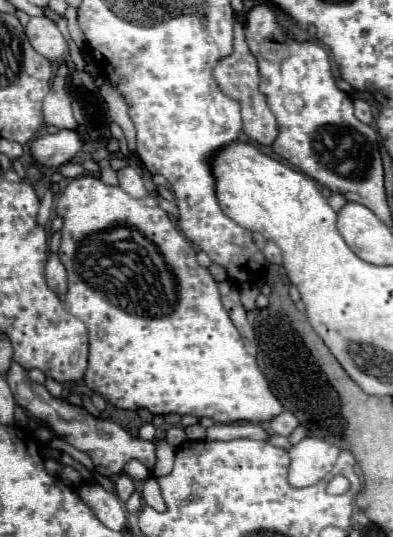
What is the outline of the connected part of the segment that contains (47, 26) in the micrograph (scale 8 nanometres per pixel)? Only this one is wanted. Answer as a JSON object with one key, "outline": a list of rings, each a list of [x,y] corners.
{"outline":[[[48,16],[30,18],[30,22],[26,26],[26,36],[28,36],[32,48],[38,54],[46,56],[48,60],[62,58],[62,54],[68,48],[62,32],[56,26],[56,22],[52,18],[48,18]]]}

